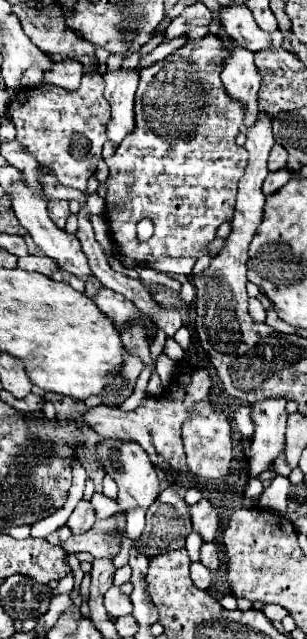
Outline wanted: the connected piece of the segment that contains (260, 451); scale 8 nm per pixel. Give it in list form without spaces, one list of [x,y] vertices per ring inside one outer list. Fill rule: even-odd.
[[[276,396],[272,400],[260,400],[250,408],[254,422],[250,476],[258,476],[284,450],[284,430],[288,412],[286,400],[282,400],[282,396]]]

